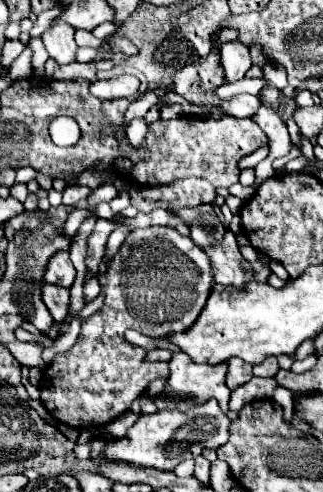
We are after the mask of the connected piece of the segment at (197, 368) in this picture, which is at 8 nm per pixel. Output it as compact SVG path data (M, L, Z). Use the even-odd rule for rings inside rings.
M173 351L171 353L171 359L169 359L169 377L167 377L167 383L165 383L165 391L167 395L161 395L159 397L151 397L146 393L143 398L150 399L159 409L163 407L169 407L171 403L187 403L187 409L193 409L195 405L201 405L209 399L217 399L219 401L219 407L223 411L229 411L227 403L229 403L229 395L231 391L227 389L225 385L225 373L227 373L227 363L221 363L221 365L197 365L193 363L185 353L181 351ZM181 397L181 399L177 399Z

